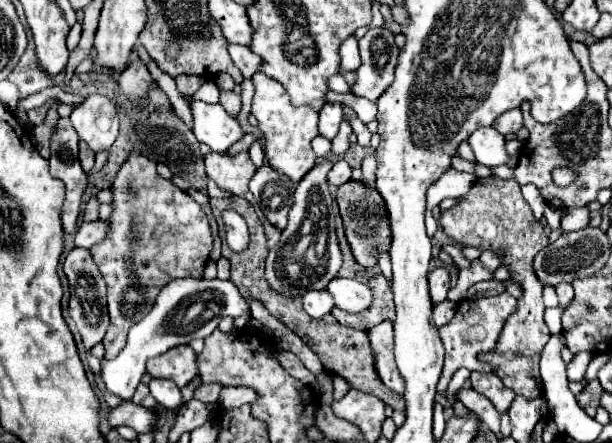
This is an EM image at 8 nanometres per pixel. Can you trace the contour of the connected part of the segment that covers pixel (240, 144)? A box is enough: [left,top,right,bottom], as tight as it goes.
[228,134,258,155]

